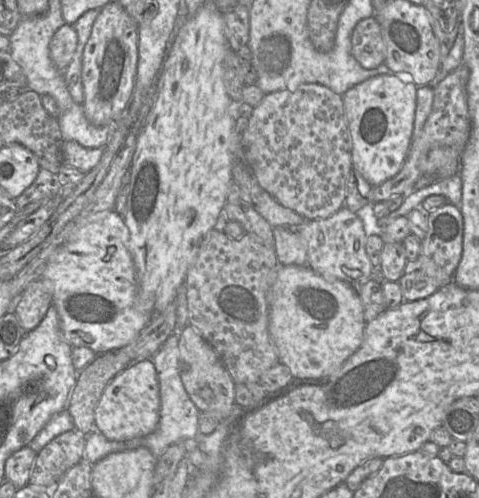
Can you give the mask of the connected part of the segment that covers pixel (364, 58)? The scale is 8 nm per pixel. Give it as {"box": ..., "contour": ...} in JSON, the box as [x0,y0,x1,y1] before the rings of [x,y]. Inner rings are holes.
{"box":[351,16,385,69],"contour":[[[375,16],[356,25],[351,42],[352,54],[363,68],[374,69],[385,62],[385,43]]]}

